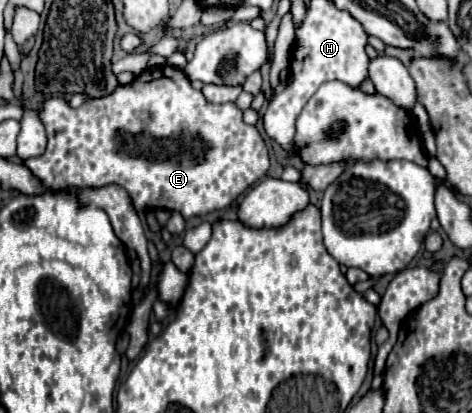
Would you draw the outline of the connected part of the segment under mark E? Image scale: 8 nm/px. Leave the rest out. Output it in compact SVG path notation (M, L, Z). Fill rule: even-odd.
M164 65L160 69L144 69L132 83L118 85L110 95L86 99L78 109L70 107L64 97L50 95L38 109L46 127L48 147L44 155L24 161L32 175L46 191L62 189L100 189L110 183L128 191L136 211L178 211L184 219L206 215L228 207L252 183L260 181L268 171L268 149L258 129L244 123L242 109L236 103L210 103L202 91L190 85L184 71ZM142 113L150 119L142 121Z

